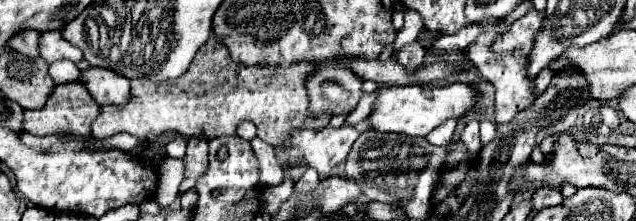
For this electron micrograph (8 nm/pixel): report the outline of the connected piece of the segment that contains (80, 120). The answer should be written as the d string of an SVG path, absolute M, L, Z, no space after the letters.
M73 81L73 83L63 83L57 85L51 93L51 97L47 99L43 109L35 109L35 111L25 111L25 131L33 133L33 135L75 135L75 137L89 137L91 135L91 123L95 121L95 117L99 117L101 107L95 103L95 99L91 97L91 93L87 91L87 87L81 81Z

